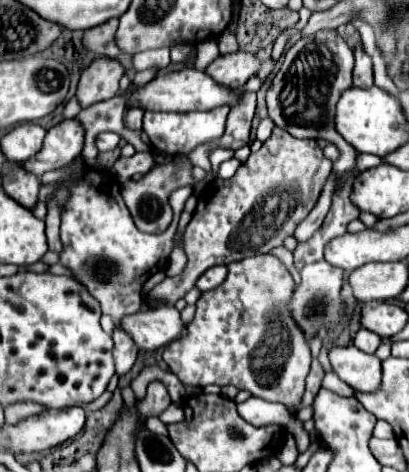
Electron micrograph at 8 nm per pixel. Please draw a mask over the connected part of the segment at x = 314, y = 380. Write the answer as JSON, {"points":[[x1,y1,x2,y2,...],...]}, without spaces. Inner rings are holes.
{"points":[[312,360,312,370,310,370,308,378,306,378,306,392,302,396,302,408,314,402,314,396,322,388,322,378,324,378,324,370,322,370,320,362,318,360]]}

